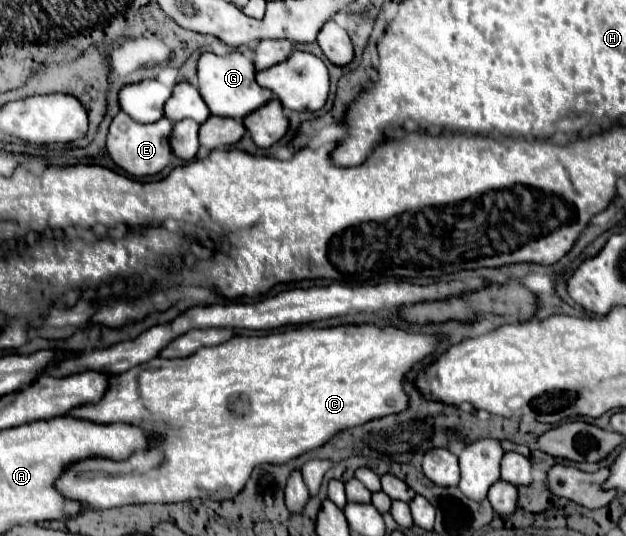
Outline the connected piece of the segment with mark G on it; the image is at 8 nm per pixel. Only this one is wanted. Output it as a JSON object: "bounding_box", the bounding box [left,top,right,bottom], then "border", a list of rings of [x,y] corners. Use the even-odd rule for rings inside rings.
{"bounding_box":[199,51,273,119],"border":[[[231,51],[223,57],[217,57],[213,53],[201,53],[199,57],[199,93],[203,101],[207,103],[211,115],[221,115],[221,117],[233,117],[233,119],[243,119],[255,109],[259,109],[263,103],[267,103],[273,93],[269,89],[263,89],[255,81],[255,65],[249,57],[245,57],[241,51]]]}

